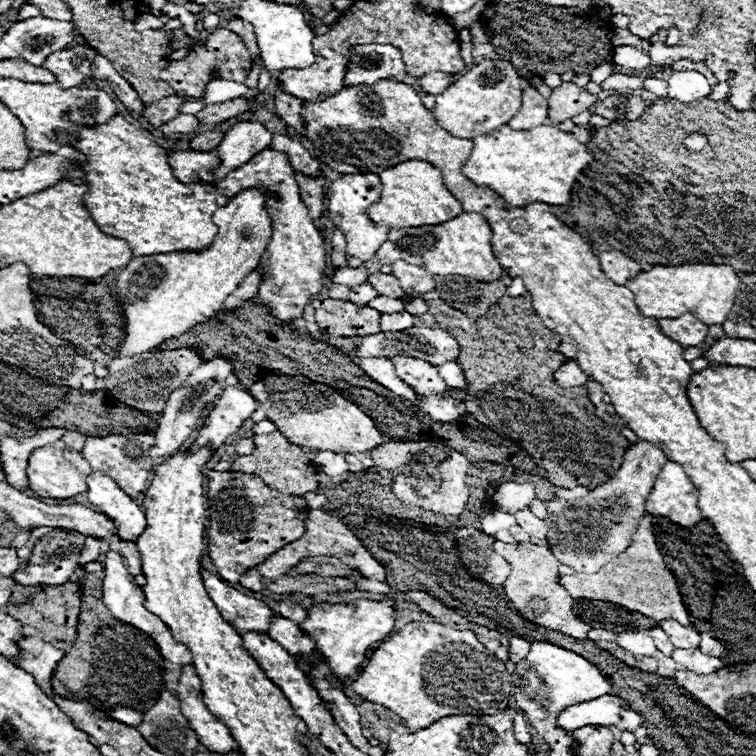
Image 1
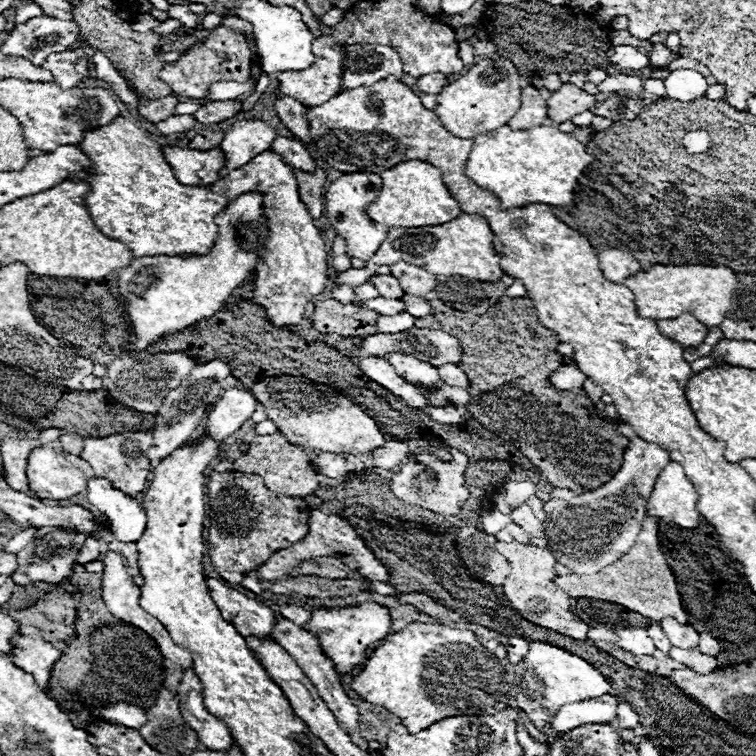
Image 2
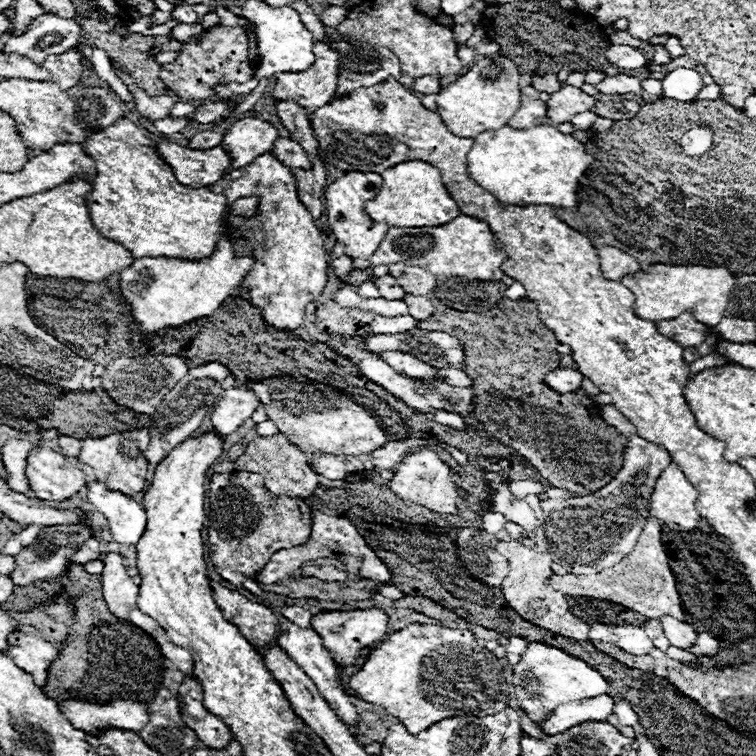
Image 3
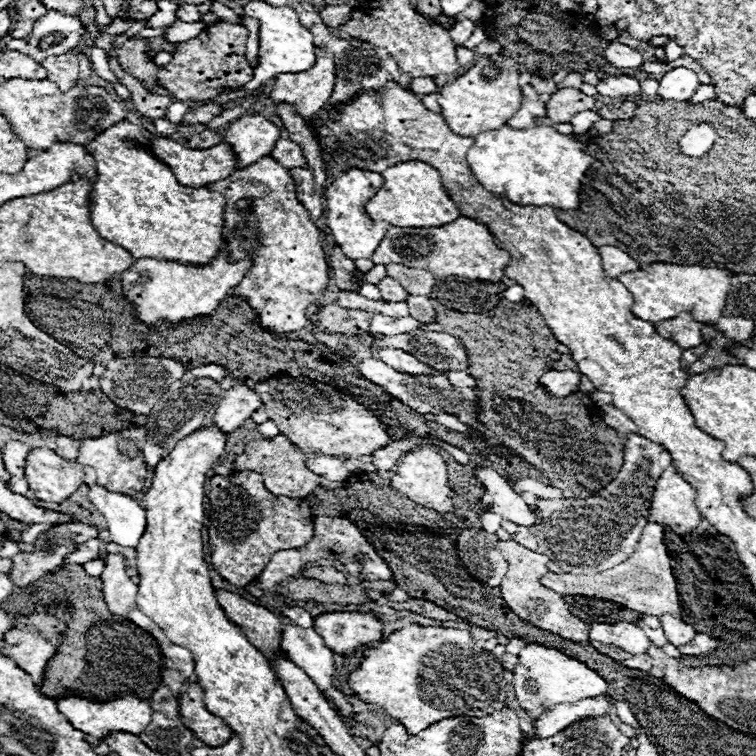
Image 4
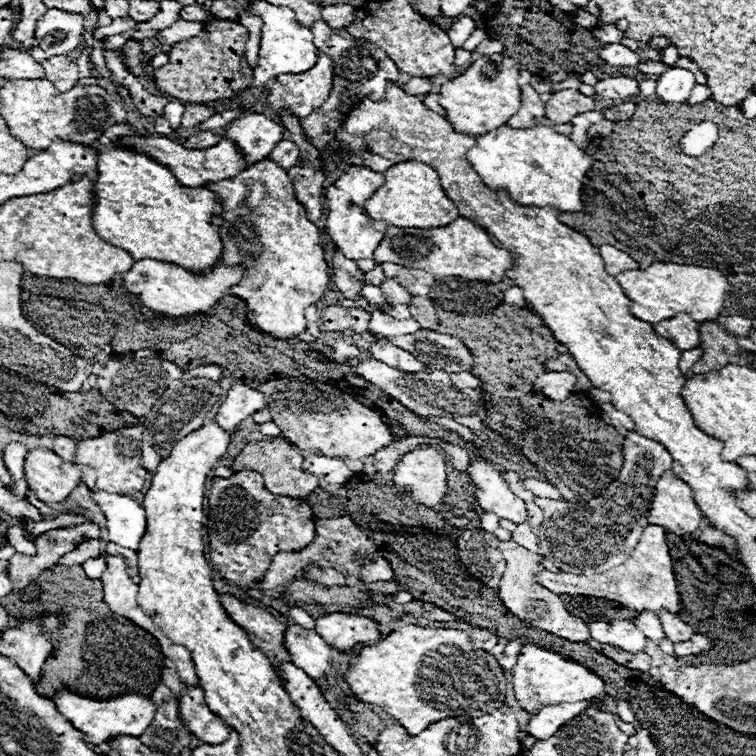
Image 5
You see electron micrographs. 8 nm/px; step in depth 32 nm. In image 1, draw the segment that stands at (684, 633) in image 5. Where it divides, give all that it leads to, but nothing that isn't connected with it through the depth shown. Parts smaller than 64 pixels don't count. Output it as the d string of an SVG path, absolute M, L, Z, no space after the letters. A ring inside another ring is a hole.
M662 620L660 628L670 636L672 644L676 648L698 648L698 644L700 644L700 634L692 628L682 626L676 620Z

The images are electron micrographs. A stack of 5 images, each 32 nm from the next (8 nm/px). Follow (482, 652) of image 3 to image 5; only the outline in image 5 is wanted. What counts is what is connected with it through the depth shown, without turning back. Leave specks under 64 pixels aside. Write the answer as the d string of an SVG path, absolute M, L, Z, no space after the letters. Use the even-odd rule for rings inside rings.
M414 624L390 632L374 646L364 646L344 672L344 680L360 702L382 706L406 728L410 736L420 734L432 722L438 722L442 718L454 718L464 714L482 716L486 712L502 708L508 686L506 674L502 672L496 658L486 650L476 650L466 632L450 628L420 628Z

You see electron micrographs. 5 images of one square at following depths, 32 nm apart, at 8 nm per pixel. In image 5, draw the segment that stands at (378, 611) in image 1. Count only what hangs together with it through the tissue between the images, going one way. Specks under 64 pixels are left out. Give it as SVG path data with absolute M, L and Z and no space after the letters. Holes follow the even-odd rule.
M342 612L316 618L316 632L326 640L328 646L338 648L340 652L348 652L366 640L380 640L382 636L374 620Z

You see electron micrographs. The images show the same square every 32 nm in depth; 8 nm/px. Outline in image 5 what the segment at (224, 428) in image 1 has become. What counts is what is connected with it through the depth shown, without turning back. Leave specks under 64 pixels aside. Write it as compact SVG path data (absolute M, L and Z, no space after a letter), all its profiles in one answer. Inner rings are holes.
M234 384L228 390L226 398L222 400L216 420L222 428L236 430L244 418L266 408L266 404L268 404L266 398L256 388L252 388L248 384Z

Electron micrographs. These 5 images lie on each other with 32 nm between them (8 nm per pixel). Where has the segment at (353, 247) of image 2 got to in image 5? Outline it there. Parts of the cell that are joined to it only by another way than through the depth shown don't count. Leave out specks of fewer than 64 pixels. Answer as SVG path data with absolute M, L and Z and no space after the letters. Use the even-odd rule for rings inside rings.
M350 166L344 176L340 176L332 186L326 188L326 204L328 204L328 218L326 218L326 232L332 238L334 246L350 260L372 258L374 250L382 242L388 224L376 222L370 216L364 216L364 202L376 192L378 186L384 184L384 174L374 172L364 166Z

